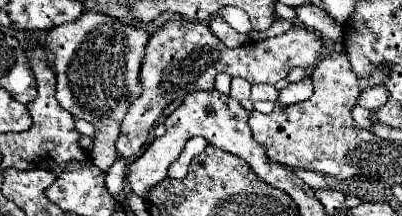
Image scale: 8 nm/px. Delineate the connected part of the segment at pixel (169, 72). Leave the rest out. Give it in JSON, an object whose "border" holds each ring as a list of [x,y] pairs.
{"border":[[[170,21],[160,27],[146,45],[146,57],[142,63],[140,83],[142,95],[130,105],[128,115],[122,121],[120,137],[116,141],[116,151],[120,157],[136,157],[146,145],[148,133],[154,121],[162,115],[162,111],[172,103],[180,101],[184,93],[192,93],[192,89],[212,89],[214,77],[218,73],[228,73],[230,77],[242,77],[248,83],[270,83],[284,79],[288,69],[292,67],[314,67],[322,57],[320,37],[306,27],[292,27],[290,31],[270,37],[258,43],[246,43],[242,47],[228,49],[212,31],[202,23],[190,21]]]}

